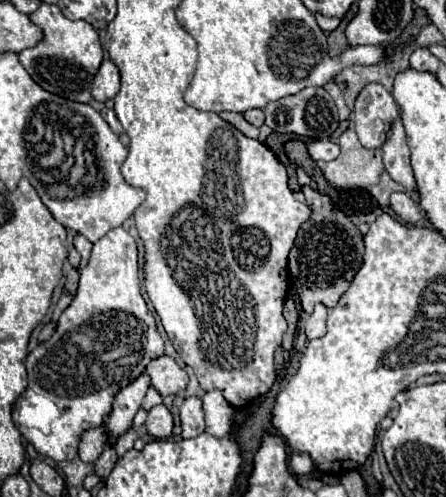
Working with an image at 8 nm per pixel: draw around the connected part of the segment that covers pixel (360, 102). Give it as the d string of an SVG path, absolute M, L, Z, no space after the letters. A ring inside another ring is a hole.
M368 83L354 105L354 125L360 143L368 149L380 149L398 115L394 97L380 83Z

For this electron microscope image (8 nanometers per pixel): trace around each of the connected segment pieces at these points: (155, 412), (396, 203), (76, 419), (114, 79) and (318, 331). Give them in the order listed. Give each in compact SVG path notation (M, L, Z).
M156 405L148 411L148 419L146 419L146 431L152 437L170 437L172 435L172 413L170 409L166 409L166 405Z
M392 193L390 207L408 225L414 225L414 223L418 223L418 221L424 219L424 213L416 207L416 203L412 201L412 197L406 195L406 193Z
M116 227L108 231L100 241L94 243L90 261L86 267L80 269L80 283L78 293L70 307L60 315L58 327L54 335L40 343L34 351L28 353L26 369L28 369L28 389L36 395L44 395L56 403L60 409L60 419L52 421L50 433L42 433L38 429L22 429L22 433L40 455L64 461L76 457L76 445L80 435L86 429L100 427L108 413L112 411L112 399L114 395L138 379L148 363L152 359L158 359L164 355L164 341L156 329L156 319L146 307L146 301L140 291L140 279L138 279L138 245L134 237L124 231L122 227Z
M106 59L106 61L102 61L102 65L94 77L92 97L100 103L106 103L108 99L114 99L118 89L120 89L120 73L118 73L116 65L110 59Z
M316 305L314 313L306 317L304 331L306 331L306 337L308 337L310 341L326 335L326 311L328 311L328 309L326 309L324 305Z

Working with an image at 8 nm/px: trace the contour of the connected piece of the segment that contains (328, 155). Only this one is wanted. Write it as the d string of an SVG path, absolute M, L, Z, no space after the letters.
M314 141L308 145L308 153L318 163L328 163L340 155L340 147L334 141Z

